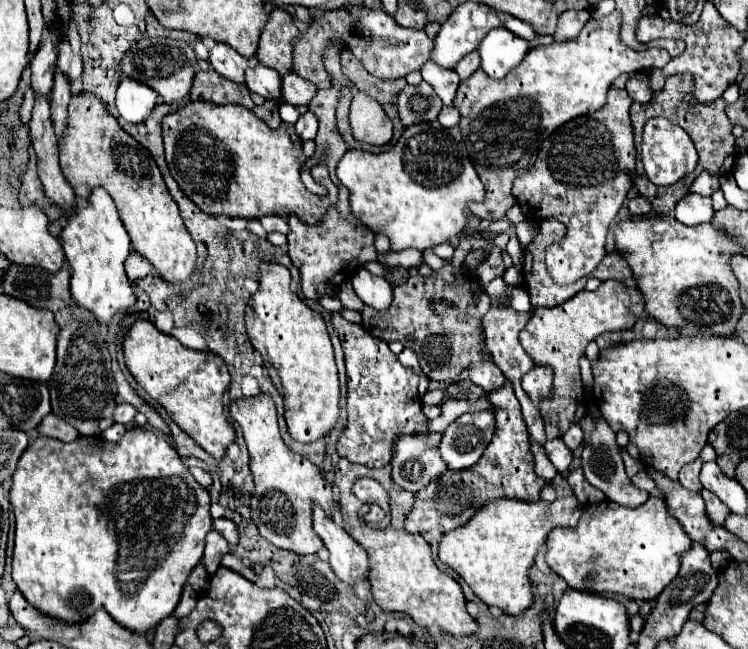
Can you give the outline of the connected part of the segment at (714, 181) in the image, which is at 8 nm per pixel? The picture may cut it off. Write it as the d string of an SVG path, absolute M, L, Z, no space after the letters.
M701 173L693 185L691 185L691 193L699 193L699 195L713 195L719 189L719 175L711 175L711 173Z

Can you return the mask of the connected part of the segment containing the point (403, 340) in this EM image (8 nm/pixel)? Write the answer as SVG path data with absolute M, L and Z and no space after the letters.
M449 265L437 269L433 275L413 275L405 285L393 287L393 303L385 311L365 307L363 329L381 337L383 341L399 341L403 347L413 349L419 355L423 373L441 383L457 383L461 373L477 361L493 361L485 347L485 335L481 319L491 309L491 297L481 283L463 273L463 279L453 273Z

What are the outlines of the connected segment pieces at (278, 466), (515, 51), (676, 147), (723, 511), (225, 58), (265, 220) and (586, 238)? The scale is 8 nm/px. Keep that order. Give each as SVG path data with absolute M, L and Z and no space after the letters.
M259 393L257 397L241 397L231 401L231 417L241 425L243 437L249 449L249 467L253 473L255 489L249 501L251 519L257 525L261 537L281 549L295 551L299 555L317 553L323 541L313 531L311 505L319 503L325 513L331 515L331 483L321 477L321 471L307 459L293 453L281 439L275 403L269 395Z
M497 27L479 45L481 69L493 79L503 79L515 65L521 63L527 51L529 41L515 37L505 27Z
M655 117L655 119L647 121L645 131L643 131L641 161L643 161L645 173L651 183L663 185L663 187L675 185L681 177L685 177L687 173L691 173L695 169L695 147L693 147L693 141L689 139L689 135L681 127L669 123L667 119Z
M703 489L703 491L701 491L701 495L703 495L703 499L705 499L709 519L711 519L713 523L725 523L727 515L731 513L731 511L729 511L729 507L727 507L727 505L717 497L717 495L713 495L713 493L711 493L711 491L707 491L707 489Z
M215 43L215 47L211 49L211 57L209 63L213 65L213 69L217 73L221 73L225 79L237 83L237 85L245 85L245 71L249 67L259 65L257 57L245 59L241 57L237 51L233 51L231 47L223 45L223 43Z
M267 215L267 217L261 217L259 221L261 221L261 225L265 227L267 233L271 233L271 231L279 231L279 233L283 233L283 235L289 233L289 225L287 225L287 219L285 219L285 217Z
M611 87L607 103L599 111L561 125L543 141L535 165L513 181L512 193L527 219L555 217L567 227L567 235L559 243L552 243L545 257L547 271L557 285L569 285L589 275L607 255L607 229L633 187L635 175L629 107L627 91Z

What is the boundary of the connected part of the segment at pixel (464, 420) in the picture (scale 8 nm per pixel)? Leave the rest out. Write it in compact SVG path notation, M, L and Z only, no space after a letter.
M491 411L465 413L447 427L441 441L441 457L449 469L467 469L479 461L495 433Z

